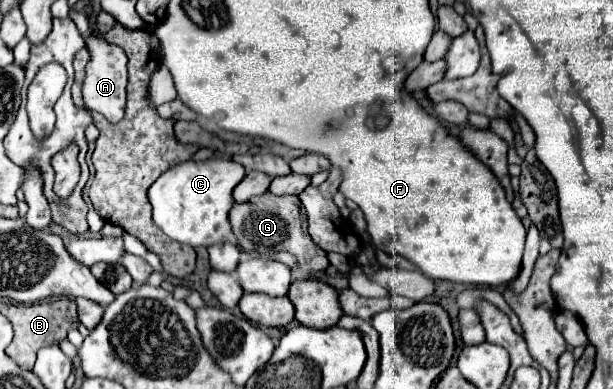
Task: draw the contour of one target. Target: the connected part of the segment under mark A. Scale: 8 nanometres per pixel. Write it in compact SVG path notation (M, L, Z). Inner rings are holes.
M93 31L85 38L90 52L90 61L86 66L83 83L83 101L85 106L106 116L108 122L118 122L124 116L124 102L126 102L126 54L118 46L112 46L100 38L97 31Z

